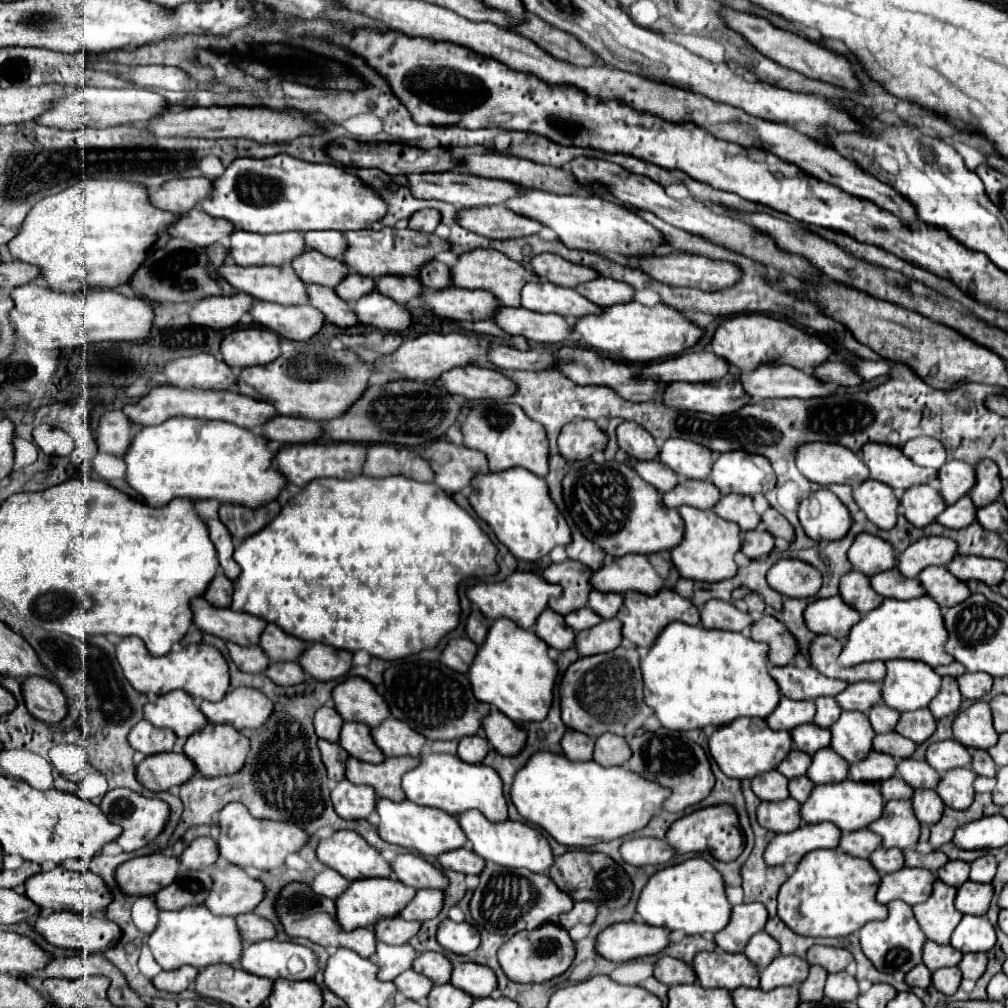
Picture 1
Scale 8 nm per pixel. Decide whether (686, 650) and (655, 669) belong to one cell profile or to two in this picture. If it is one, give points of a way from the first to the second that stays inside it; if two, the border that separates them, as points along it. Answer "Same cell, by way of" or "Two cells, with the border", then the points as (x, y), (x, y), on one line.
Same cell, by way of (673, 663)

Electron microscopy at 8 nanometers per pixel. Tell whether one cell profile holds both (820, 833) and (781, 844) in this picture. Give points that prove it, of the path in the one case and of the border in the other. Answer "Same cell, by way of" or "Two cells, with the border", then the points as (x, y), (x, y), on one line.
Same cell, by way of (801, 835)

